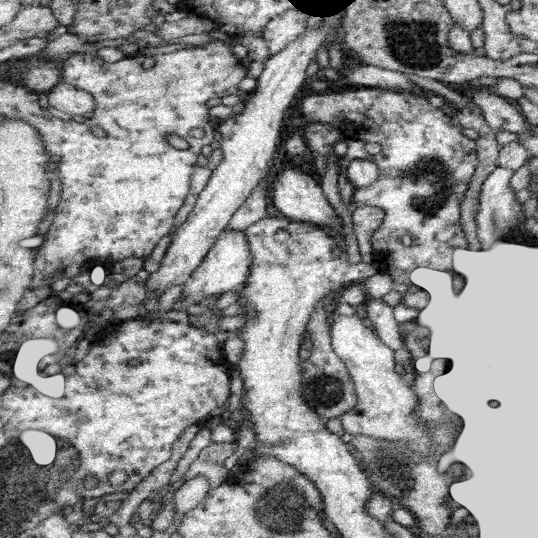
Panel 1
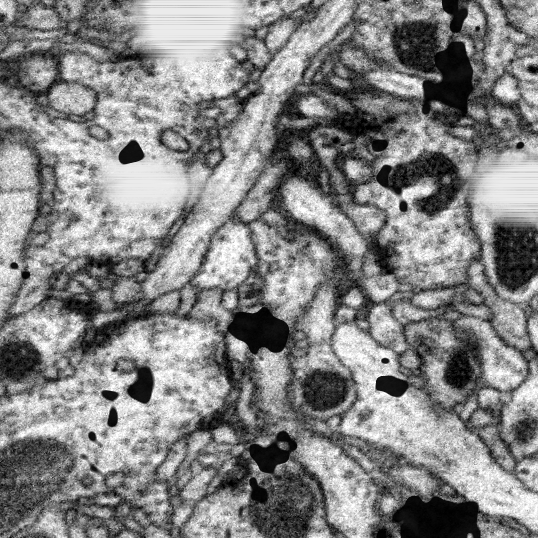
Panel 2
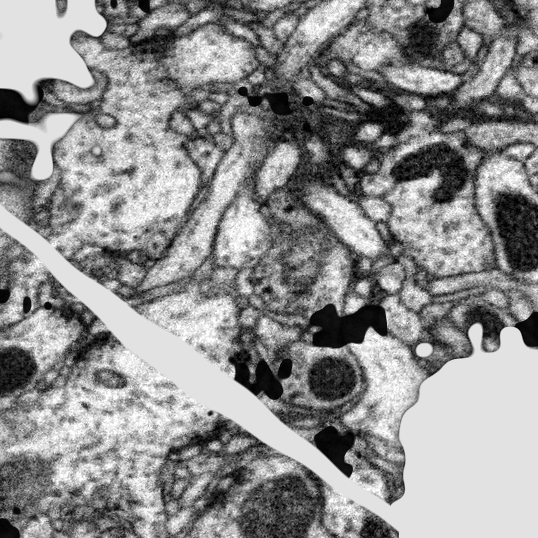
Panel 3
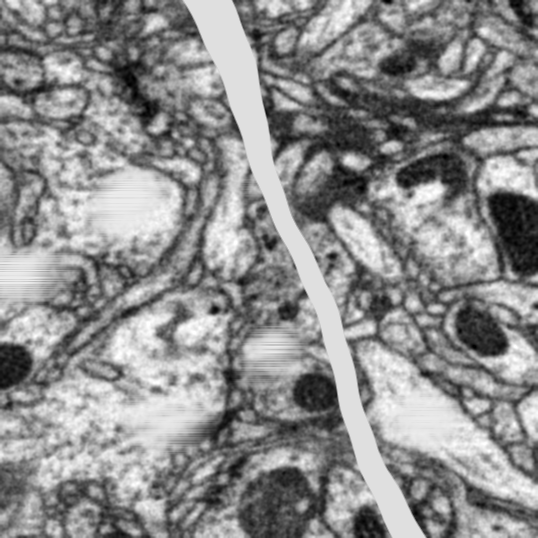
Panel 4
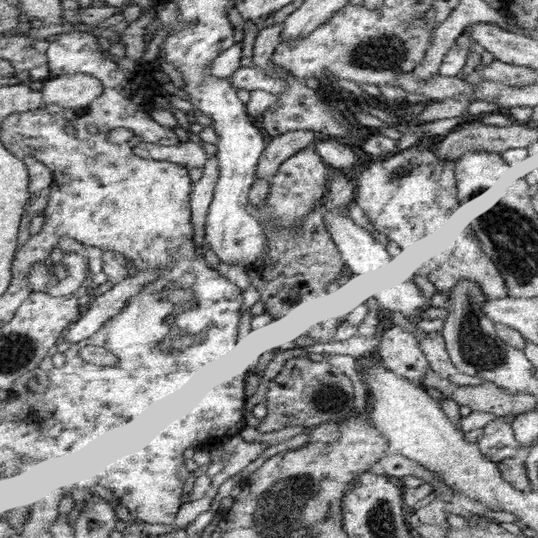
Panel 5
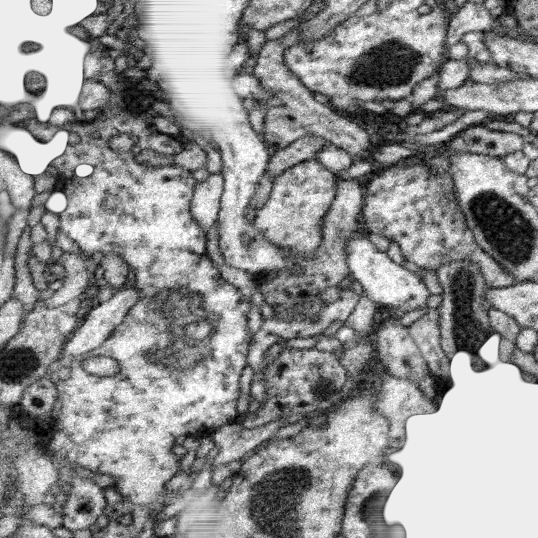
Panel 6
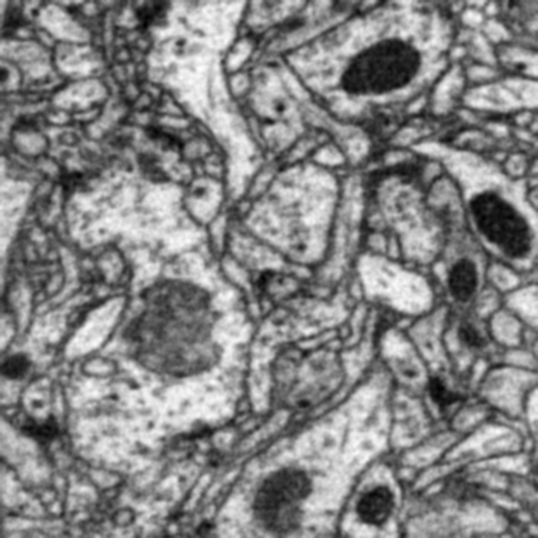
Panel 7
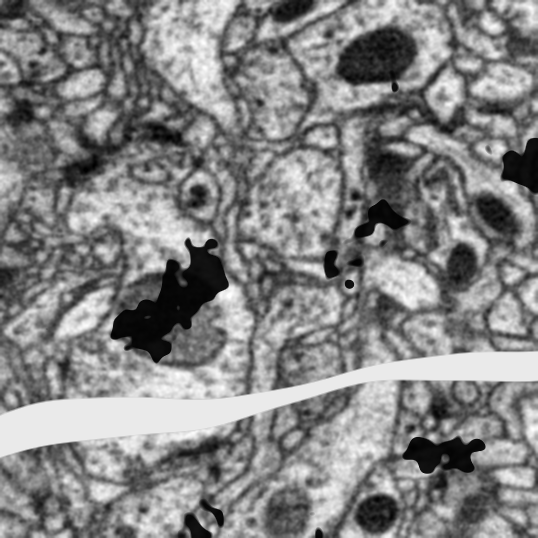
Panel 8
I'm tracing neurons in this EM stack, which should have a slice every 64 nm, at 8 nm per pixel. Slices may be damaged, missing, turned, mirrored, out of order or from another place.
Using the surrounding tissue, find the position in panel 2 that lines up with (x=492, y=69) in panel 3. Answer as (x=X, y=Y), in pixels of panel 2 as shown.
(x=486, y=78)

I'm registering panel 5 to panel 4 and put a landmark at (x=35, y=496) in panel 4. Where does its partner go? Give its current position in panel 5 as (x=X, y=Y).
(x=53, y=505)

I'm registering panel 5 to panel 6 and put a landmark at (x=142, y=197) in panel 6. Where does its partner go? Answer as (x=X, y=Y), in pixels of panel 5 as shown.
(x=138, y=190)

